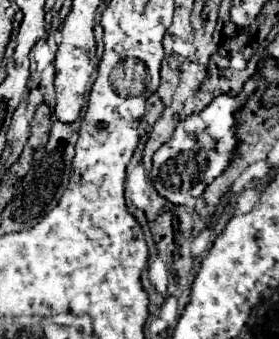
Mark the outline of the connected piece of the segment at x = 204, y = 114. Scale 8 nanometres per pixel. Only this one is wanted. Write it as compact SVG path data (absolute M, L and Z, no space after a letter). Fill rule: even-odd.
M253 76L245 82L241 94L237 98L233 96L219 96L215 98L205 110L199 112L199 118L205 122L205 132L211 138L211 144L203 146L199 144L197 136L191 132L185 132L183 122L175 128L173 136L169 142L165 142L153 156L153 168L151 168L151 180L155 190L169 200L171 204L185 204L187 196L201 196L203 190L207 188L209 182L213 182L213 178L217 178L217 174L221 174L229 162L231 162L231 154L235 150L237 138L235 138L235 120L233 114L237 108L241 108L247 100L249 94L253 94L253 90L257 88L259 78Z

